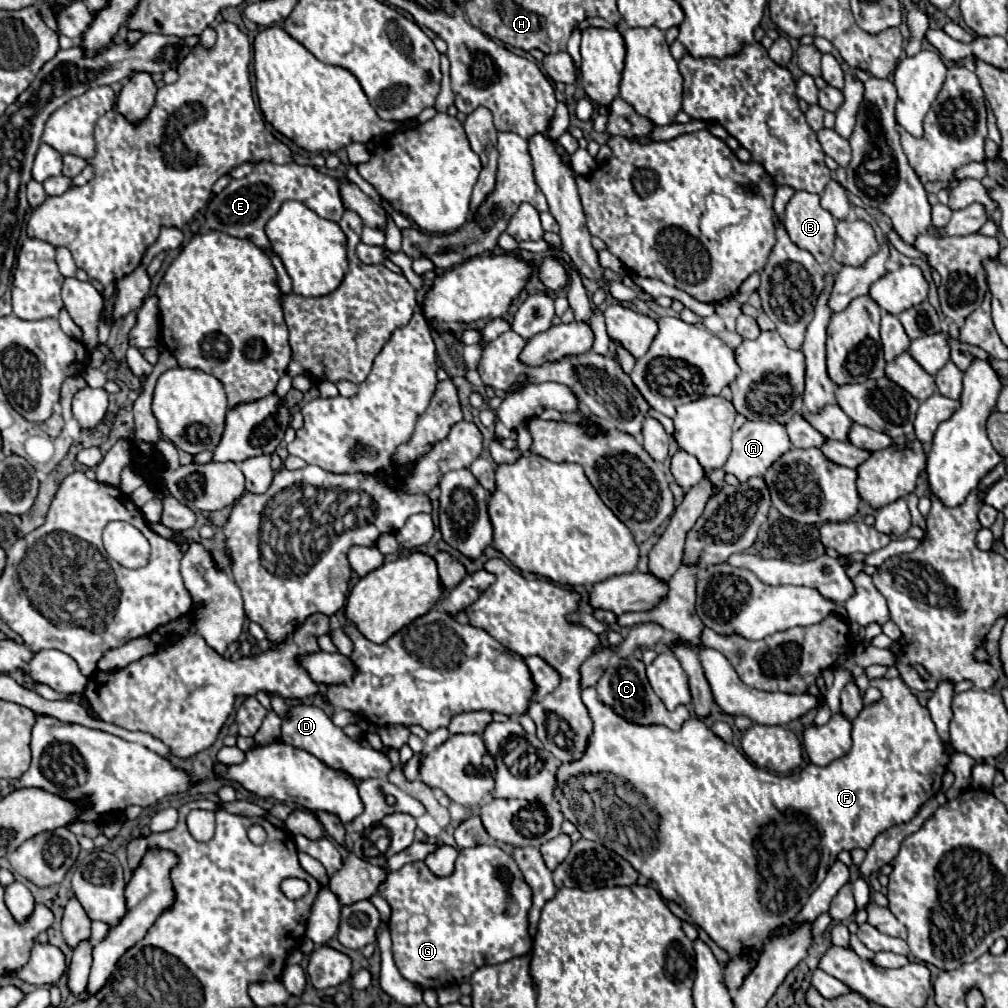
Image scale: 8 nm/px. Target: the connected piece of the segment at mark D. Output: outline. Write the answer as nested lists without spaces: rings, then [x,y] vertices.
[[[292,704],[282,718],[282,742],[306,750],[314,754],[320,762],[324,762],[328,768],[344,772],[350,776],[350,780],[366,780],[366,778],[386,778],[390,772],[390,760],[386,754],[360,746],[356,740],[348,738],[342,728],[334,726],[334,722],[320,710],[318,706],[308,706],[308,704]]]

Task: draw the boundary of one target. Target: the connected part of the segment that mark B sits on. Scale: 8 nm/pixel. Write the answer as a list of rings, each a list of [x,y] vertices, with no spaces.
[[[796,192],[786,204],[784,226],[790,240],[808,250],[818,264],[826,264],[832,258],[834,248],[834,216],[820,206],[820,196],[810,192]]]

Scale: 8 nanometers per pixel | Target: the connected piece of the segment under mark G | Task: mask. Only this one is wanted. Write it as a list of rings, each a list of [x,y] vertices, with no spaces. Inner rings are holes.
[[[498,846],[460,850],[452,876],[432,876],[424,862],[406,864],[388,874],[380,896],[392,906],[392,954],[400,974],[422,986],[462,984],[484,964],[502,964],[532,950],[528,912],[532,888]]]

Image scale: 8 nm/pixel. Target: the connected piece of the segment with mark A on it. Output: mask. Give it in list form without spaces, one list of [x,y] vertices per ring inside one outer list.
[[[748,420],[738,432],[734,432],[732,436],[732,454],[728,458],[728,462],[724,464],[722,470],[716,470],[716,472],[710,472],[710,480],[714,484],[714,492],[718,492],[722,488],[722,476],[724,472],[732,472],[740,482],[752,478],[752,476],[762,476],[766,474],[766,470],[784,454],[792,448],[792,442],[788,438],[788,432],[786,432],[786,424],[780,424],[780,422],[764,422],[764,420]]]

